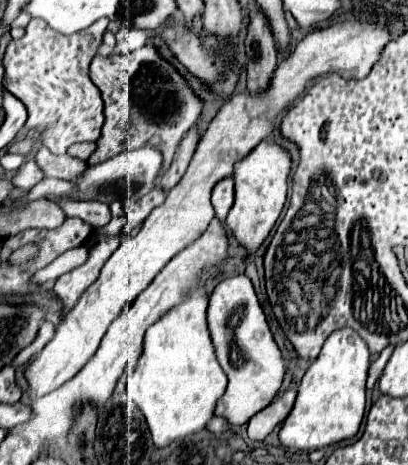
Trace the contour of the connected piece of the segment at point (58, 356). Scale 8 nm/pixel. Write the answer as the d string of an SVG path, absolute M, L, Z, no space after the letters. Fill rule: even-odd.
M358 19L340 21L326 29L310 31L298 43L296 51L278 63L266 95L242 93L228 99L208 125L180 183L168 193L166 201L150 213L138 235L126 235L122 239L120 247L104 263L98 279L80 295L74 309L60 321L52 341L34 361L28 363L26 379L32 393L46 395L70 381L94 355L106 329L120 315L120 311L134 303L134 299L154 281L158 271L162 271L162 267L166 267L174 255L178 255L206 231L214 219L214 209L210 203L214 185L230 177L234 173L234 163L244 159L262 139L272 133L276 115L294 103L310 79L324 73L338 73L344 79L364 79L390 41L392 35L386 25Z

